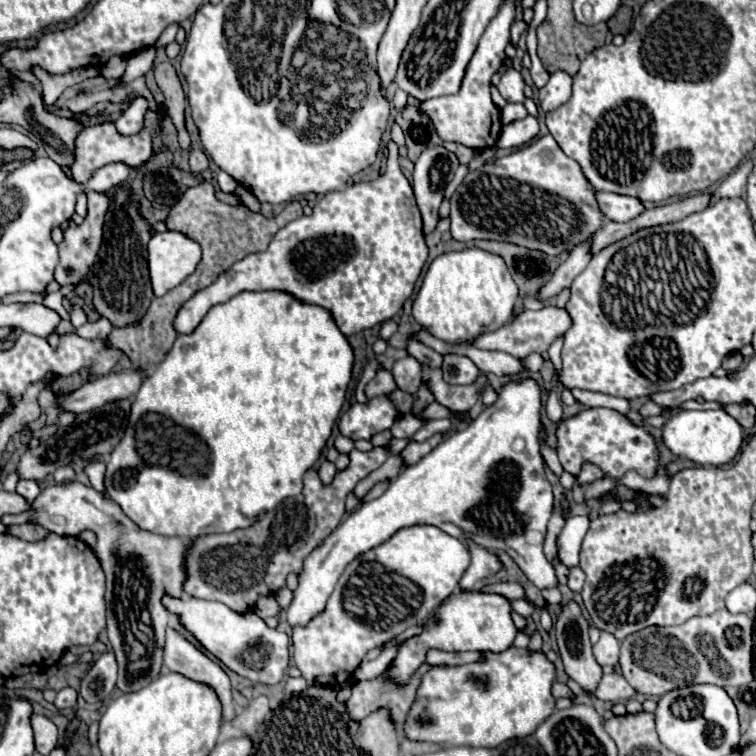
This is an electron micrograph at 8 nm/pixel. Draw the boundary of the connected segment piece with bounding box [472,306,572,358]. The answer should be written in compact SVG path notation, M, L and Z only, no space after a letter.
M544 306L542 310L522 310L518 312L508 324L504 324L502 328L494 330L494 332L486 332L480 334L472 346L482 348L482 350L502 350L512 354L514 358L524 358L530 352L538 352L544 354L548 350L548 346L562 334L566 334L566 330L572 326L572 318L568 316L568 312L564 308L558 306Z

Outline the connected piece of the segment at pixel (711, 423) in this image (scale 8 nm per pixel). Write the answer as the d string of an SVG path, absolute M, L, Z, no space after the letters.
M686 410L670 416L662 426L662 442L678 458L696 464L722 466L734 460L742 446L742 426L724 410Z

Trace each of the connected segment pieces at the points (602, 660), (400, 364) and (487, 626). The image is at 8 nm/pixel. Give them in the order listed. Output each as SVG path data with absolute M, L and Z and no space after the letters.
M600 632L600 640L592 646L594 658L598 660L600 666L616 666L618 664L618 654L620 654L620 642L610 634L610 632Z
M406 356L406 358L398 360L392 368L392 374L394 374L394 380L400 390L404 390L408 394L418 392L422 378L420 378L420 362L414 356Z
M460 592L456 596L450 596L436 612L434 622L428 620L422 634L406 640L398 652L398 656L392 660L394 668L390 670L390 678L404 684L410 674L426 660L426 652L430 648L448 650L448 652L464 652L464 650L492 650L502 652L512 646L518 630L510 618L510 602L500 594L482 594L482 592Z

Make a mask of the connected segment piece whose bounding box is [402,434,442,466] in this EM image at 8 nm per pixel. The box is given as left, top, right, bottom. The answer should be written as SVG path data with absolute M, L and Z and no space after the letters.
M436 434L432 438L428 438L424 444L418 444L418 442L412 442L406 450L402 450L402 458L406 460L406 466L410 464L416 464L420 458L424 458L432 448L436 448L438 444L442 442L442 436Z

